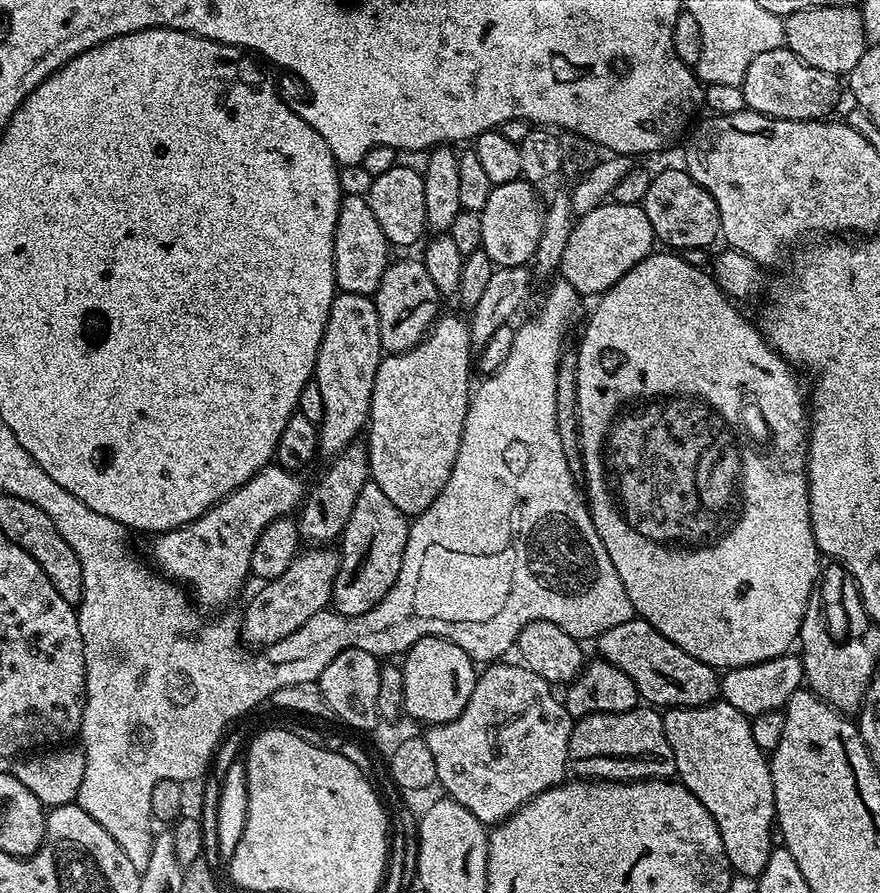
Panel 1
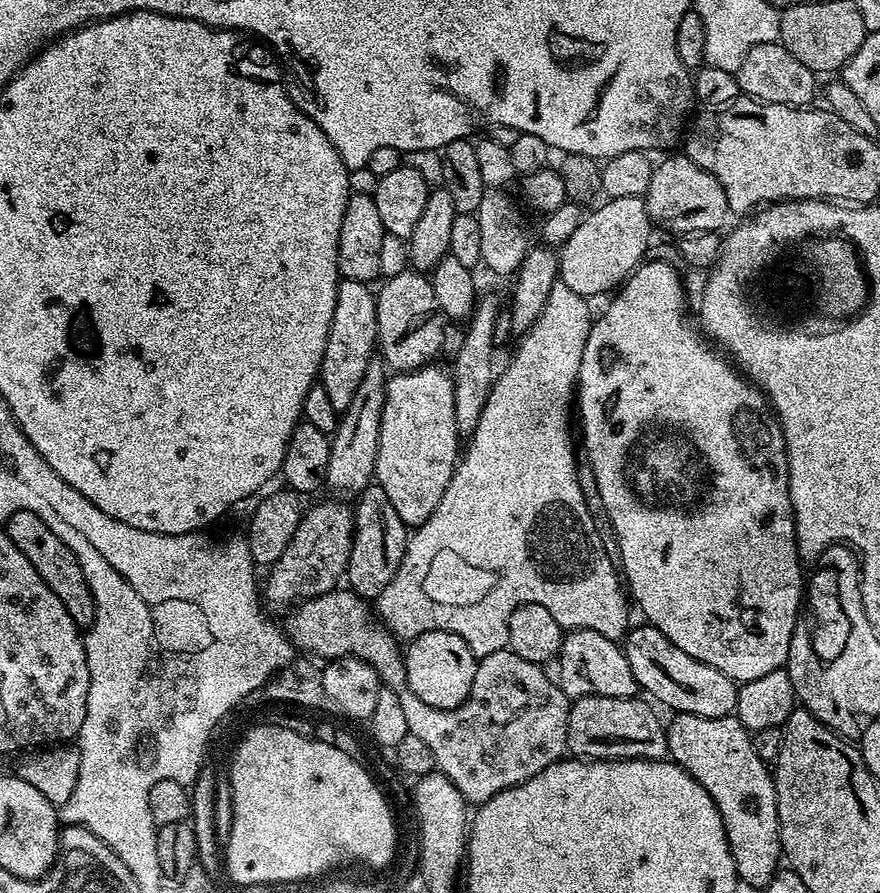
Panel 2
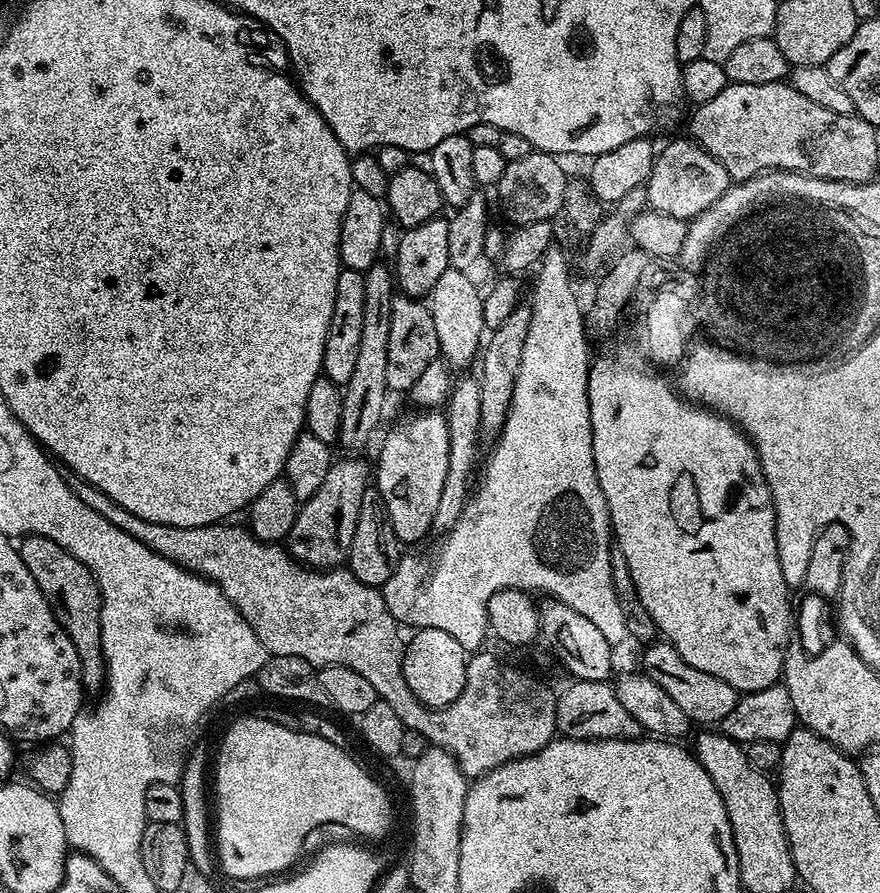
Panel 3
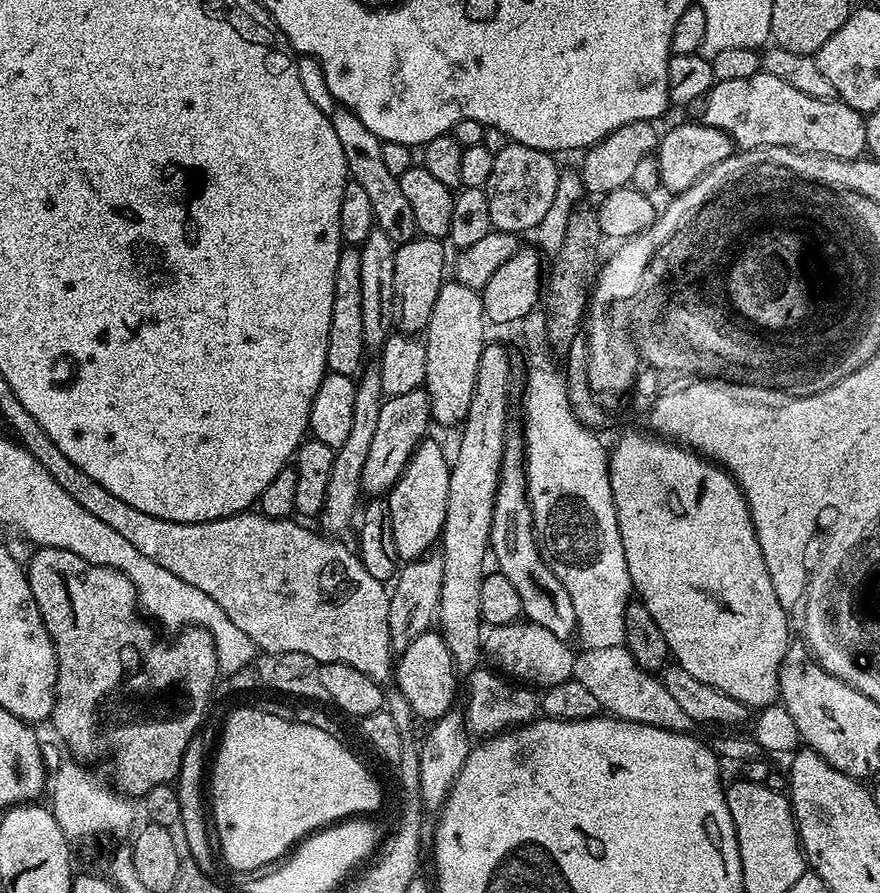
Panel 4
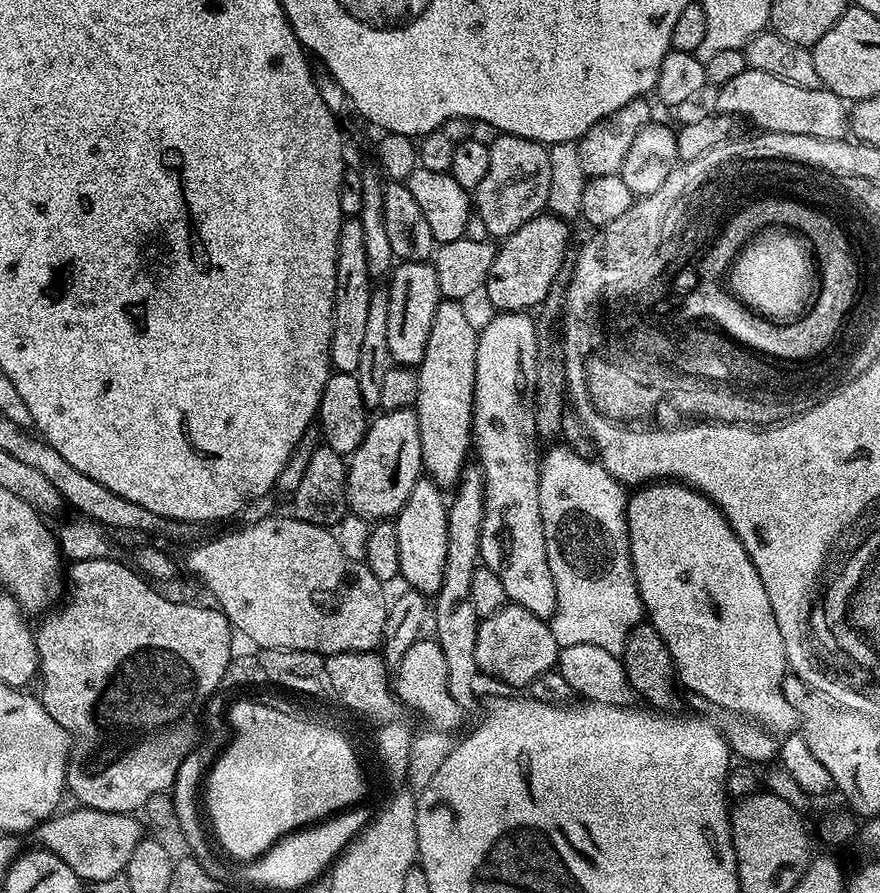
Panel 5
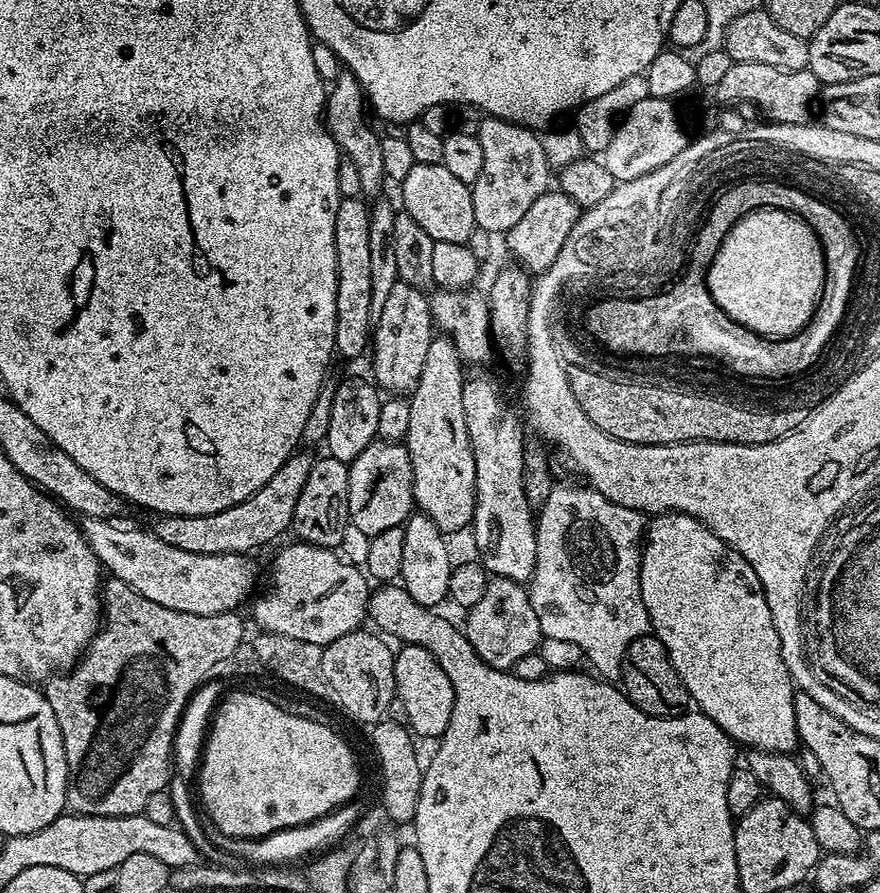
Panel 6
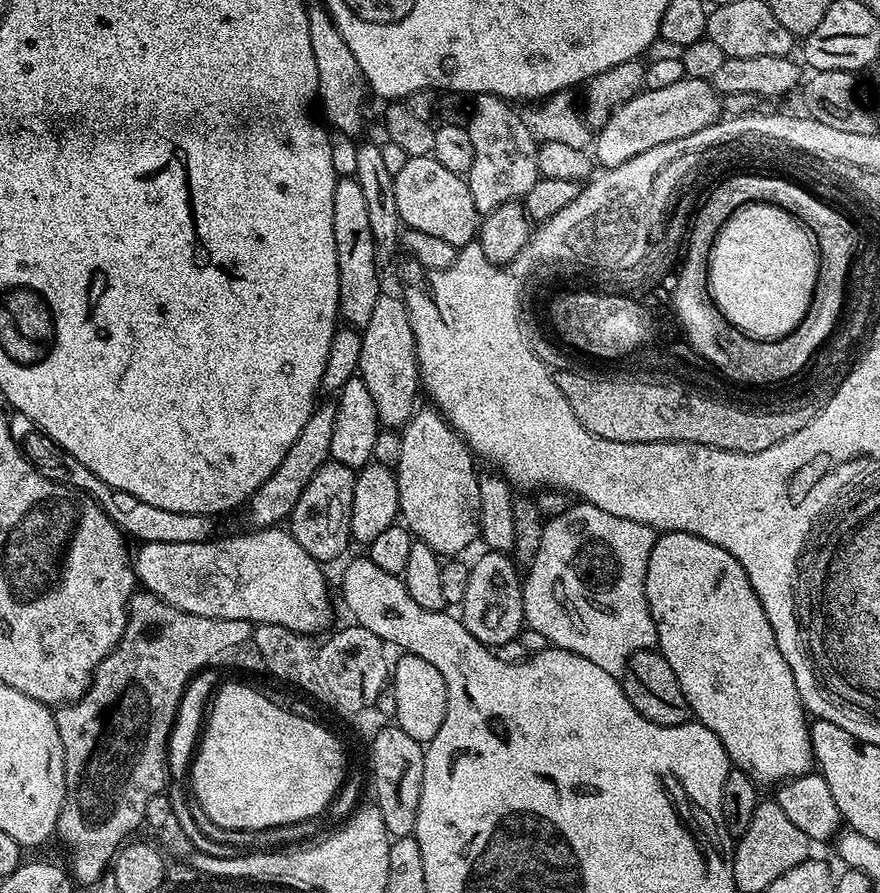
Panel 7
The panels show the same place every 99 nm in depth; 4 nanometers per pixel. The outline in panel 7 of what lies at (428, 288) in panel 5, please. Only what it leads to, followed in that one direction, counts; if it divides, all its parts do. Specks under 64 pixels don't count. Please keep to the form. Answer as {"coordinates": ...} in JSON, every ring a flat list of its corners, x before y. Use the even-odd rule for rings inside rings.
{"coordinates":[[382,294,374,302,370,322,360,332,362,338,362,358,359,378,366,382,370,398,374,398,374,410,381,425,388,430,400,430,410,422,416,412,418,401,416,391,421,391,420,366,416,362,416,339,410,326,408,305,399,295]]}

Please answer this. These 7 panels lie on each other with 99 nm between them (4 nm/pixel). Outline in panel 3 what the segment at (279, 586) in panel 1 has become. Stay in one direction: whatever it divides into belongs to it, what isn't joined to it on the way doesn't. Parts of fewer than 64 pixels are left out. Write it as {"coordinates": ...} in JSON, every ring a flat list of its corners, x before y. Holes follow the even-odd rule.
{"coordinates":[[333,459,322,486,318,486,315,494,301,503,298,518,288,535,286,547,293,560,317,570,343,565,354,542,354,526,358,526,362,494,366,494,369,487,370,464,364,460]]}

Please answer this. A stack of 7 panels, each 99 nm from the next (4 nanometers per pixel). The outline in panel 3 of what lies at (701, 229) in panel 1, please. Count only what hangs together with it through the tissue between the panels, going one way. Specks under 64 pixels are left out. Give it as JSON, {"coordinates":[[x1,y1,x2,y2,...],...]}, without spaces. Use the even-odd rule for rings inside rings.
{"coordinates":[[691,138,672,140,656,153,656,161,646,185,647,207,653,212,691,222,718,203,729,186,728,171,705,148]]}

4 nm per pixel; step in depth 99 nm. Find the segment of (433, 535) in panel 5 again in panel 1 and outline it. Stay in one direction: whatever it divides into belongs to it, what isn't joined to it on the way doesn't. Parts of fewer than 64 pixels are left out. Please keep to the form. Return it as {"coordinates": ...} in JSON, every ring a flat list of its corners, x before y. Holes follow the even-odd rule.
{"coordinates":[[444,314,432,325,432,331,410,350,385,355,378,366,378,374,374,374,372,405,366,425,370,480,371,483,382,486,386,498,390,498,390,502,394,502,394,506,398,506,398,510,402,510,409,518,425,512,430,502,442,494,450,478,450,470,454,470,454,458,458,458,458,446,462,442,470,399,470,385,473,383,472,368,474,372,474,349,469,321,464,316]]}

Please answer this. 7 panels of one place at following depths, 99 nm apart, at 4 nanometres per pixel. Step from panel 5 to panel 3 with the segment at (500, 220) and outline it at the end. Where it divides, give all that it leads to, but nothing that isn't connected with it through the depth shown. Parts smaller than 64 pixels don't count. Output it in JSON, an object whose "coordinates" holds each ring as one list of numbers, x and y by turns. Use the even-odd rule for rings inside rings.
{"coordinates":[[530,151,522,158,514,158,509,160,506,170,502,174,502,178,494,185,494,192,500,199,500,208,504,211,504,216,508,220,513,220,513,225,519,226,529,224,530,222,542,222,543,220,552,220,559,217,564,211,564,195,566,194,566,186,568,185,569,173,564,173,564,168,551,152]]}

